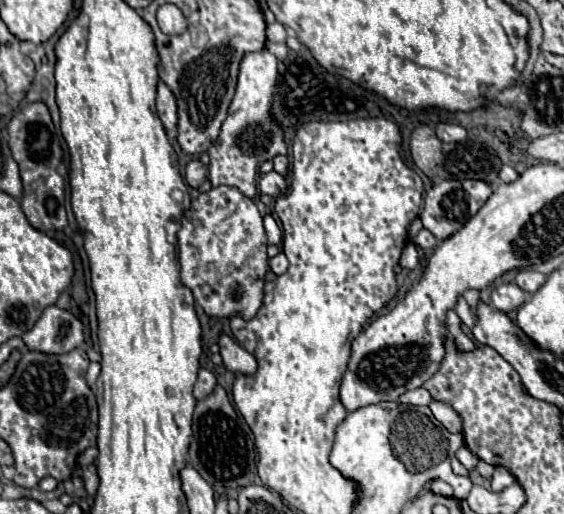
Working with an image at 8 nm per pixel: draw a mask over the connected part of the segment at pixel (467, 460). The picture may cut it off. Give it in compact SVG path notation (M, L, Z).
M460 448L458 452L456 452L456 458L460 460L460 464L468 470L468 472L472 472L472 470L476 470L476 464L478 464L478 458L468 450L468 448Z

